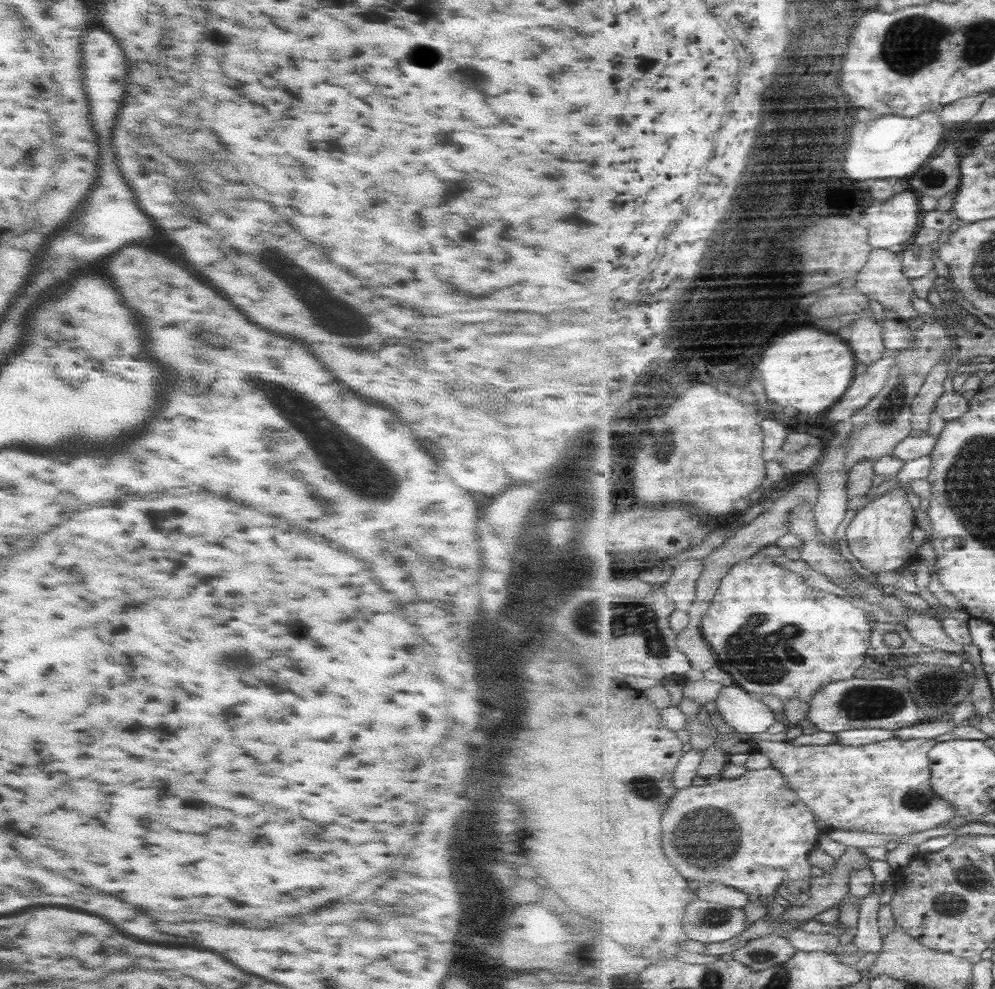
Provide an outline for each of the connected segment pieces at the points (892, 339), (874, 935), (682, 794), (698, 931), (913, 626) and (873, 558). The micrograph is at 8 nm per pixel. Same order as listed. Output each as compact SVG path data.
M869 298L869 308L871 308L874 318L885 327L885 344L888 352L897 352L899 350L910 349L914 347L915 335L906 324L906 321L900 319L889 319L885 316L885 307L877 300Z
M874 891L868 897L861 899L861 919L854 939L858 947L877 956L880 956L885 941L880 929L880 913L883 907L880 898L880 893Z
M776 766L766 768L764 770L747 770L741 777L737 779L720 779L715 784L707 784L703 786L688 786L684 790L679 790L678 794L670 801L670 806L664 814L664 846L666 846L666 854L670 856L670 860L674 862L674 866L678 867L680 874L684 878L688 878L690 882L702 884L726 884L726 886L734 886L755 899L759 896L768 898L772 894L776 894L778 890L786 884L786 882L804 882L812 877L812 861L810 861L810 852L818 847L821 834L825 831L816 824L817 816L814 811L806 805L798 796L794 789L790 788L787 783L785 774Z
M700 898L686 907L684 926L690 939L708 945L735 939L750 928L744 909Z
M935 613L916 614L911 616L907 628L912 636L920 641L923 646L929 646L932 650L945 650L951 653L958 653L968 661L965 652L965 645L956 642L943 626L943 621L935 616Z
M892 488L862 507L846 530L850 551L862 566L872 573L900 572L903 567L918 561L920 546L914 542L916 514L908 500L908 490Z

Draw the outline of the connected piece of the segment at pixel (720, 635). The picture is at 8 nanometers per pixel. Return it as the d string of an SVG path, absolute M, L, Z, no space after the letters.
M760 554L748 558L730 572L713 604L702 623L705 637L714 646L719 666L755 696L773 694L784 703L794 698L811 702L826 685L854 679L856 672L867 666L868 650L872 646L872 618L850 600L808 586L802 569L788 569Z

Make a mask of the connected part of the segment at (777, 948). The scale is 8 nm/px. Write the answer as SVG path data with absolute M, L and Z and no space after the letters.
M770 935L750 941L738 951L734 951L734 959L746 963L756 970L766 970L773 966L788 962L797 953L792 941L782 935Z

